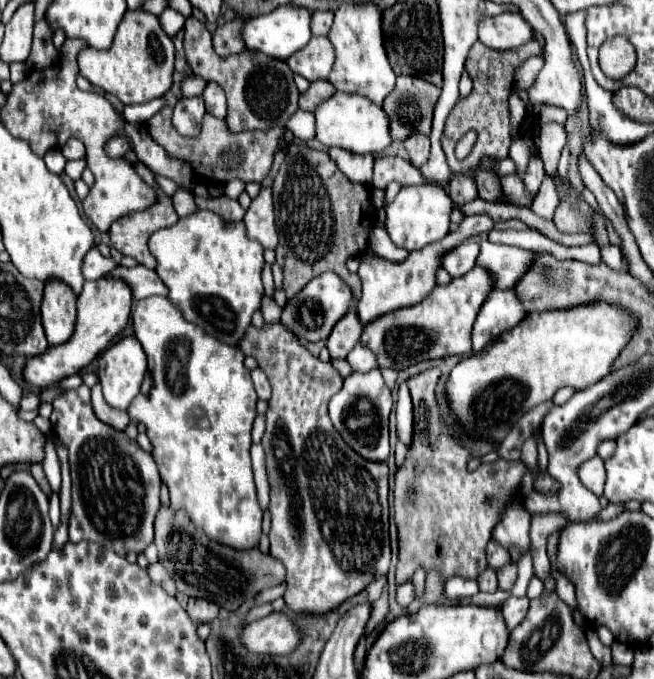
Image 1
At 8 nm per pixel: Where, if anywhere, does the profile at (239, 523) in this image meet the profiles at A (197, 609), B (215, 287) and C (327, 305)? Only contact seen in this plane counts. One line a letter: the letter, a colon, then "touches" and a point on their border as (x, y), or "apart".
A: apart
B: touches (198, 325)
C: apart

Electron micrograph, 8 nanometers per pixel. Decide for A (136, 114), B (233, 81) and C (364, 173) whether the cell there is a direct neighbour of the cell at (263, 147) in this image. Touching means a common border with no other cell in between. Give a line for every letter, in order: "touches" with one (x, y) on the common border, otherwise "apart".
A: touches (155, 113)
B: touches (249, 130)
C: apart

